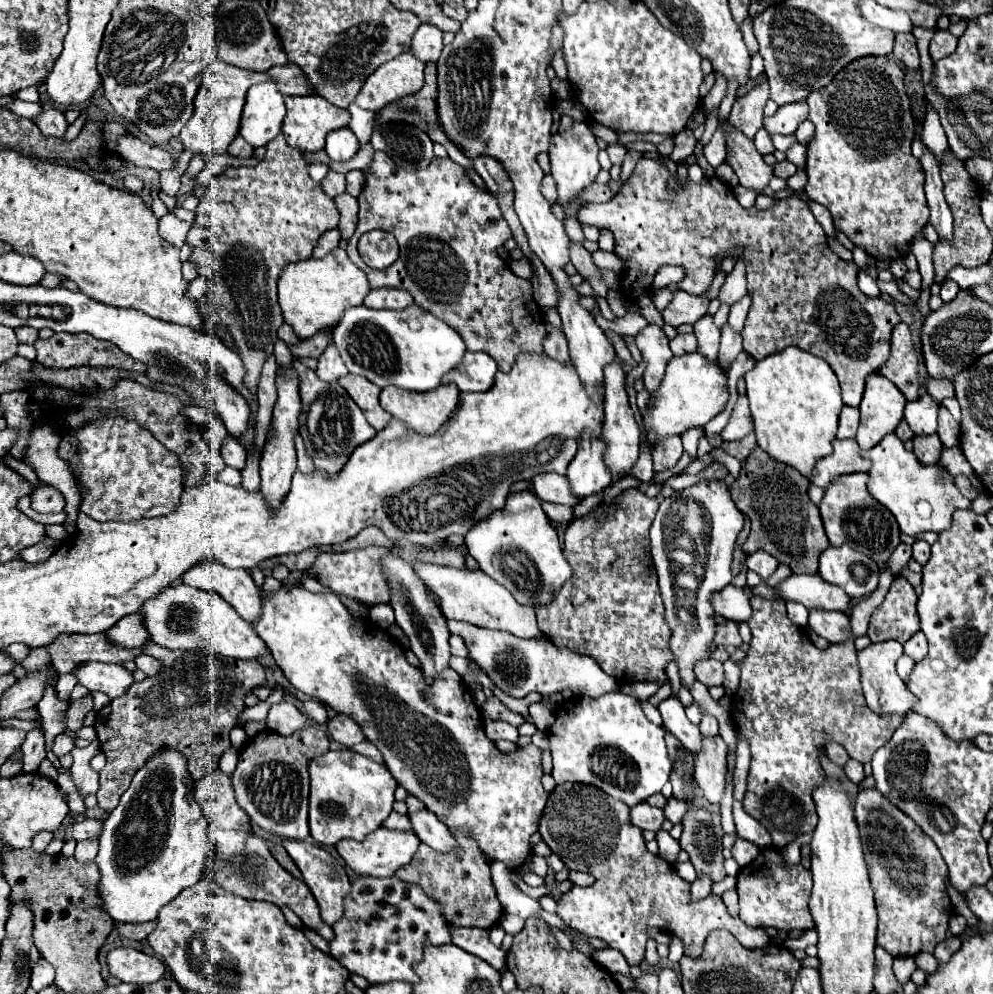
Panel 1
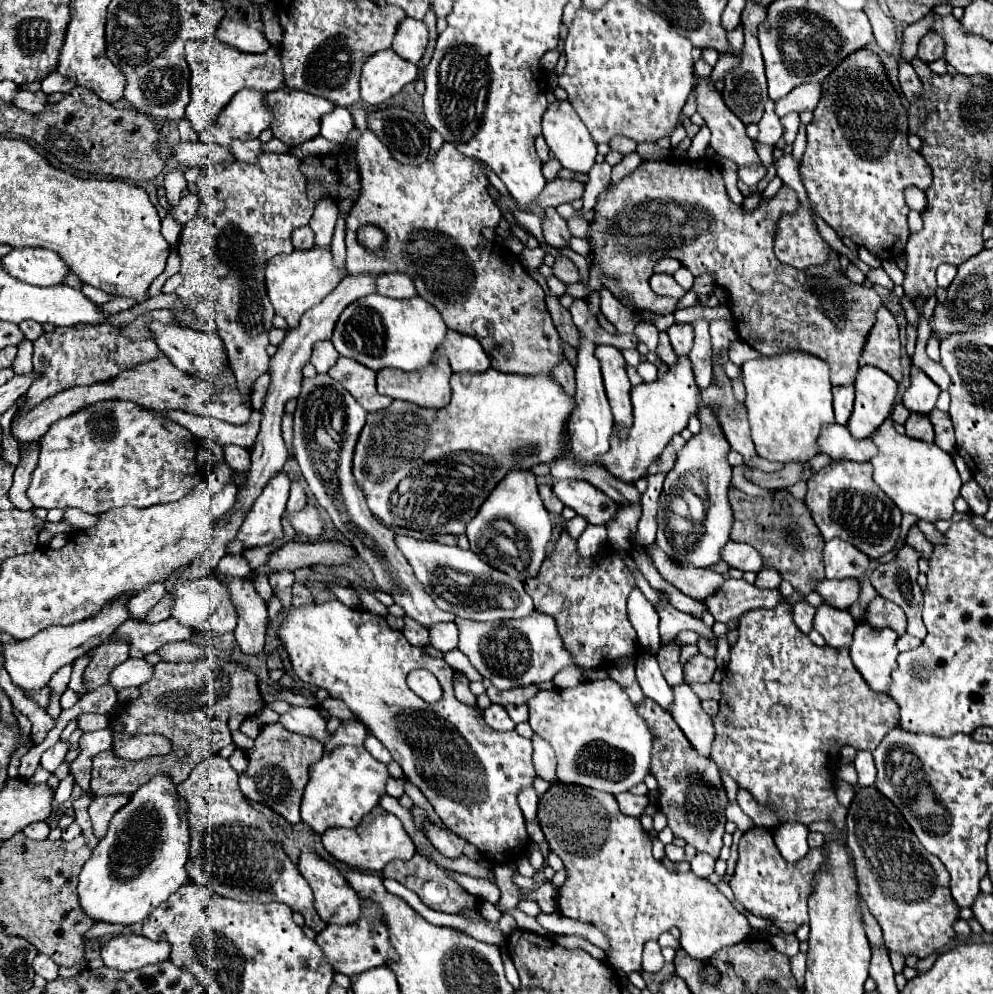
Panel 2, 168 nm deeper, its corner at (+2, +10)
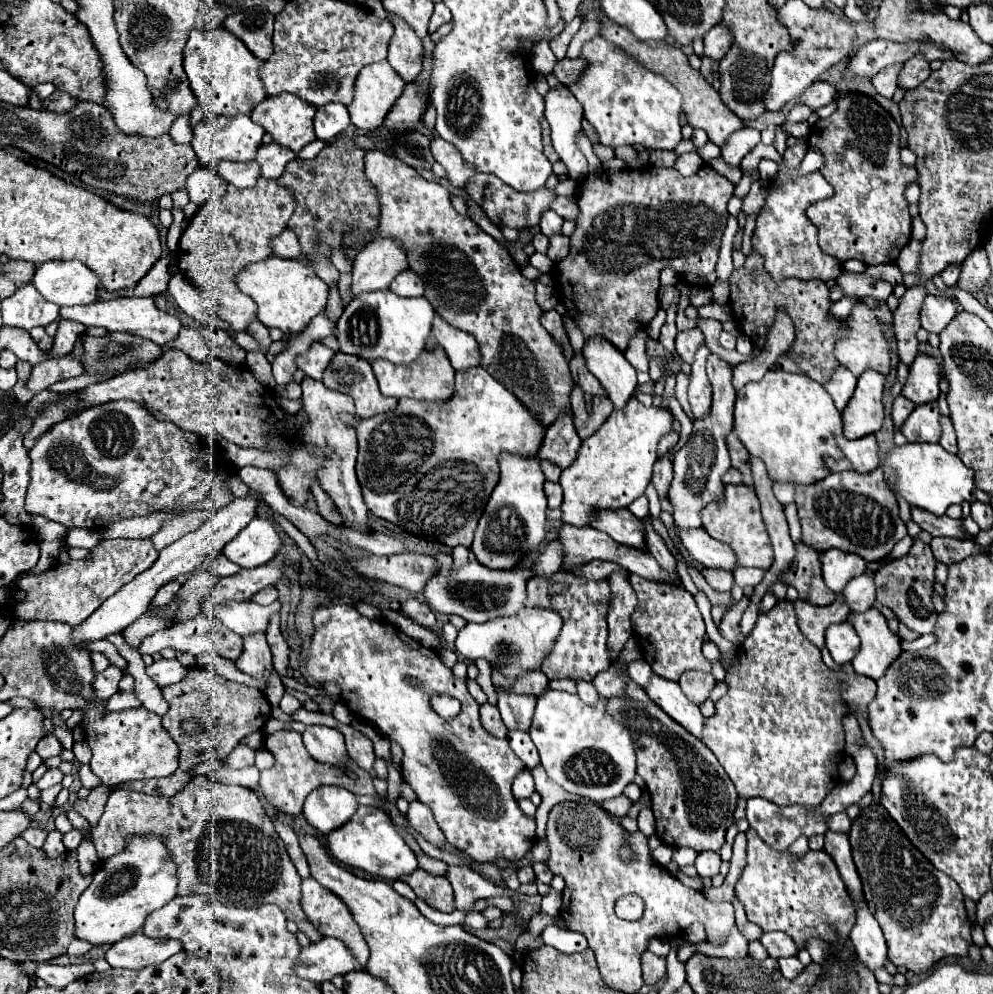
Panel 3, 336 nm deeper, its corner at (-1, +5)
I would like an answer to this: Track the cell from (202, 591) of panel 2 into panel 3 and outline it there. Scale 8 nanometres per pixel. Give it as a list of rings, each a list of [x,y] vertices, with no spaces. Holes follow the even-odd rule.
[[[212,598],[202,600],[204,614],[220,618],[224,626],[240,636],[264,632],[276,610],[280,610],[280,602],[274,602],[270,606],[260,606],[254,602],[230,602],[226,606],[218,606]]]

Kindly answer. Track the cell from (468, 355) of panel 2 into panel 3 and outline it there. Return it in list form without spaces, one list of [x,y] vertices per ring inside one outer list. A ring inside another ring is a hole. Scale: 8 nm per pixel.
[[[438,314],[432,322],[432,334],[438,340],[438,344],[446,350],[454,370],[464,370],[472,366],[480,366],[480,350],[476,340],[454,326],[450,326],[446,320],[442,320]]]

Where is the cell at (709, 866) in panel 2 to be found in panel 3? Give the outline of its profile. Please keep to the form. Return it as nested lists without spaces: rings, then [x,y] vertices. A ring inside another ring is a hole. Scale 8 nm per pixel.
[[[708,850],[700,852],[694,866],[696,866],[700,878],[712,878],[720,870],[720,856],[718,856],[718,852],[708,852]]]

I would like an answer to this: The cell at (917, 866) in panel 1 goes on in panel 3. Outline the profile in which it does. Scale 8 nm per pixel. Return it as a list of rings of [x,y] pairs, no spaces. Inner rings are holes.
[[[872,804],[864,808],[860,816],[852,822],[848,836],[852,844],[854,864],[858,868],[864,886],[864,898],[888,942],[888,958],[896,966],[904,966],[914,974],[924,974],[942,958],[966,956],[972,938],[970,938],[970,924],[964,908],[964,896],[958,884],[950,876],[942,874],[940,870],[934,870],[934,866],[922,854],[918,854],[918,850],[910,844],[910,840],[896,826],[896,822],[886,814],[886,810],[880,804]]]

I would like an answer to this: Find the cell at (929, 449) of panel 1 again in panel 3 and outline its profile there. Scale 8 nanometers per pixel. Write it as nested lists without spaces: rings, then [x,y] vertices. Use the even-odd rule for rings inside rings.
[[[928,402],[926,406],[916,406],[906,418],[900,432],[908,442],[938,442],[940,440],[940,412],[938,402]]]

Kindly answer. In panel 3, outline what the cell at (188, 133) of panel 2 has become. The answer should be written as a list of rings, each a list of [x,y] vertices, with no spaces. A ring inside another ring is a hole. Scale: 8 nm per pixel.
[[[200,104],[194,106],[192,110],[192,118],[190,118],[190,124],[194,126],[194,140],[190,142],[200,164],[208,170],[214,170],[218,166],[218,162],[222,160],[230,160],[230,162],[250,162],[254,160],[256,156],[256,150],[260,148],[262,144],[262,136],[264,136],[264,128],[254,124],[250,120],[250,116],[242,114],[242,116],[234,116],[234,118],[224,118],[224,116],[218,116],[218,118],[210,118],[210,122],[202,120],[204,118],[204,108]]]

